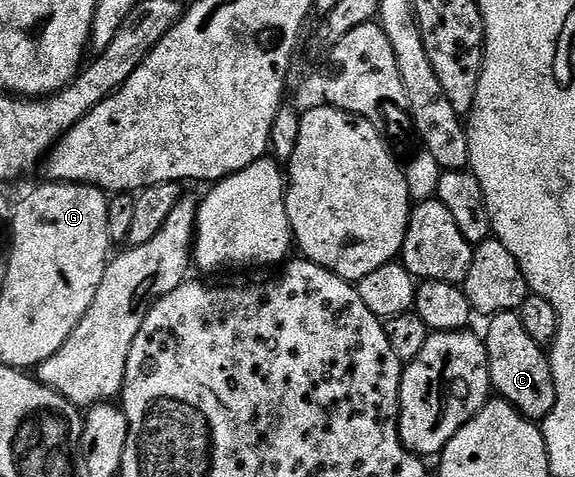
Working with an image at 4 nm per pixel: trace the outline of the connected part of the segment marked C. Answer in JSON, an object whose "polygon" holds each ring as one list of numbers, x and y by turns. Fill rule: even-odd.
{"polygon":[[519,311,502,312,487,321,488,336,483,337,488,351,488,378,495,395,514,406,530,421,542,422,554,410,556,387,549,353,534,342,522,326]]}

